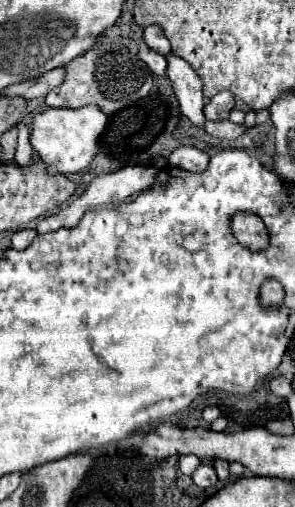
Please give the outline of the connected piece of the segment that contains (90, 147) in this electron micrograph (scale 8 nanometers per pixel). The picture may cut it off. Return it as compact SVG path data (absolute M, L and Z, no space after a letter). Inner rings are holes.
M85 106L77 110L47 108L33 118L31 148L41 158L49 174L69 174L85 170L99 150L99 138L107 128L109 118L97 106Z

